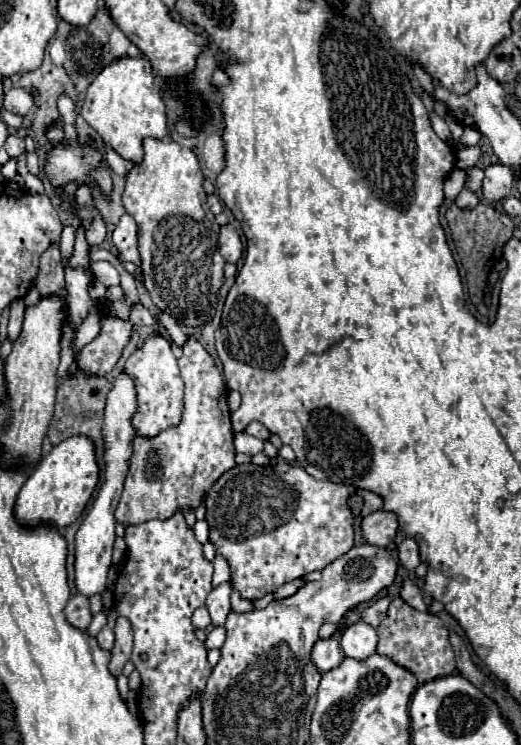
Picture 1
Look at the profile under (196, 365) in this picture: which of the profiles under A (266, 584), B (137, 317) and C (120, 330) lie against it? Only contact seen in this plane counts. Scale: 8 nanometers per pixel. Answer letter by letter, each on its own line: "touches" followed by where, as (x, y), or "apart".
A: touches (217, 479)
B: apart
C: apart

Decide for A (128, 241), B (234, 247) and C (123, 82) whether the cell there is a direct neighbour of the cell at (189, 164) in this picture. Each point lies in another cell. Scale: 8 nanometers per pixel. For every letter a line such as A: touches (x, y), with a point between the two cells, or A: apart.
A: touches (137, 244)
B: touches (218, 246)
C: touches (142, 147)

